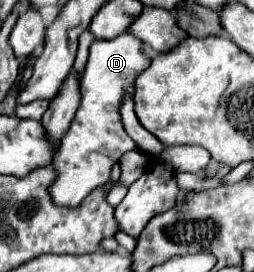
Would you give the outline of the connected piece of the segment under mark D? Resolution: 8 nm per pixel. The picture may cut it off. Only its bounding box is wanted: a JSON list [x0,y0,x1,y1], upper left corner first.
[49,32,151,206]

